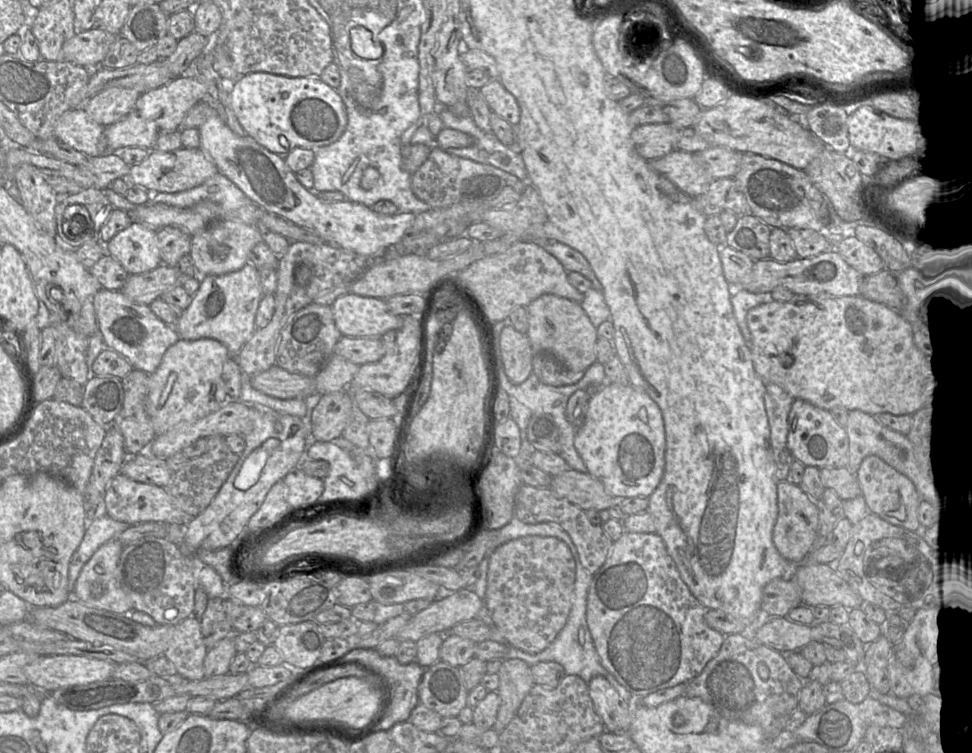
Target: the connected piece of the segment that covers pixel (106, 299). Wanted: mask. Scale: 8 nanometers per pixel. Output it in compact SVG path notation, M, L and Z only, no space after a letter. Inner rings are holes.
M102 288L95 294L93 304L98 328L106 345L125 357L136 370L152 374L166 350L181 339L173 325L165 324L149 306L131 301L122 291Z

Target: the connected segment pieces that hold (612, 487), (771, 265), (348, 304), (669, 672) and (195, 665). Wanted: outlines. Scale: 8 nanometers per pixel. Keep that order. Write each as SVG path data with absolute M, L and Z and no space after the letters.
M606 382L602 390L590 398L586 418L575 435L574 446L588 473L603 484L608 494L615 498L649 498L660 484L665 470L666 435L662 411L647 393L631 384Z
M830 248L816 256L798 257L789 262L778 262L772 258L757 260L739 288L764 294L770 294L777 287L785 287L797 295L857 296L860 295L863 277L839 252Z
M349 292L338 298L331 308L342 336L381 337L403 324L403 316L392 313L386 301L379 298Z
M624 531L618 540L613 542L604 564L593 574L588 595L586 620L591 637L602 665L615 677L615 679L627 689L635 699L642 699L657 690L673 687L681 683L687 684L698 676L706 664L718 653L724 641L725 635L710 628L704 619L707 609L690 592L690 589L682 580L675 562L669 555L665 543L657 533L634 533Z
M190 616L170 626L169 644L163 655L173 663L179 675L195 681L205 678L203 661L207 650L200 622Z

